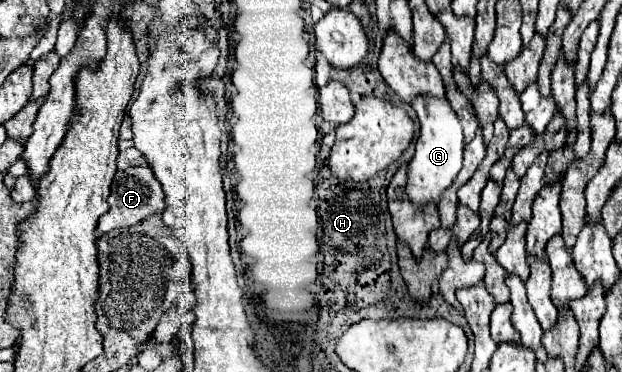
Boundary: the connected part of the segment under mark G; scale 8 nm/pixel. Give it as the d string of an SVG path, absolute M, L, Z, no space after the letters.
M418 95L412 99L412 109L420 121L420 137L416 141L416 153L408 167L406 193L416 207L424 207L440 199L440 193L452 185L454 177L462 169L464 135L462 125L448 99L436 99L430 95Z

